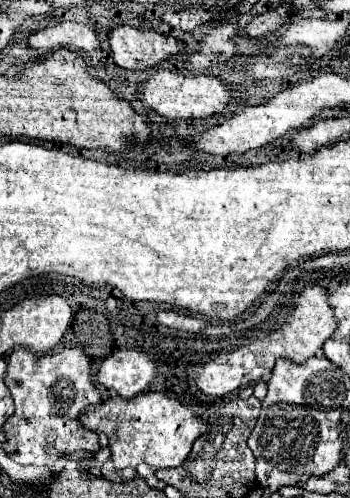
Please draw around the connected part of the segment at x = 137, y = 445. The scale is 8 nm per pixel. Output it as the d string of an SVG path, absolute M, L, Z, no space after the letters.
M142 393L134 399L122 399L120 395L110 397L90 409L82 417L86 429L100 431L110 441L112 461L118 469L136 467L138 463L148 463L154 469L172 469L184 463L190 455L192 443L206 431L200 417L176 399L164 393Z

